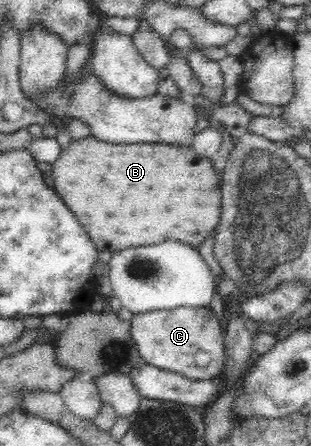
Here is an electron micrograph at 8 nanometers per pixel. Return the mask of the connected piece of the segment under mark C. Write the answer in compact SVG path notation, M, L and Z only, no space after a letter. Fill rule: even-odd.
M181 306L133 314L129 321L129 331L137 347L141 365L153 365L193 380L214 379L224 371L226 350L223 333L217 318L210 313L209 306ZM199 352L209 355L211 361L207 367L199 367L195 363L195 357Z

